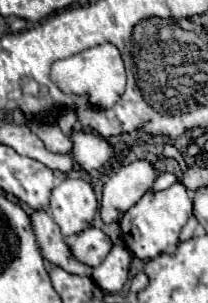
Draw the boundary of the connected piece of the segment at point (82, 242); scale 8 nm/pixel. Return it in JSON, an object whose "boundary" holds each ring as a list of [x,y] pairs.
{"boundary":[[[89,226],[75,240],[71,240],[73,256],[93,268],[101,264],[101,260],[105,260],[105,256],[109,254],[109,248],[111,248],[109,236],[103,230],[93,226]]]}

